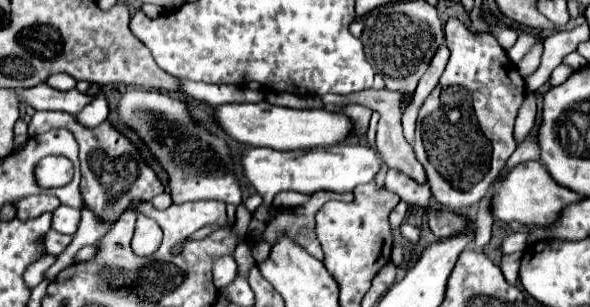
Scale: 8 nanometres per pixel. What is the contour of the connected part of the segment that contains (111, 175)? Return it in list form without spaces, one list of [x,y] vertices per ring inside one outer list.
[[[35,112],[29,124],[29,136],[53,130],[53,128],[69,128],[75,134],[79,144],[79,158],[81,158],[81,198],[83,206],[89,208],[97,218],[115,224],[125,208],[133,200],[151,200],[163,192],[163,186],[157,174],[141,160],[133,144],[119,134],[109,122],[97,128],[83,128],[77,124],[75,116],[67,112]]]

